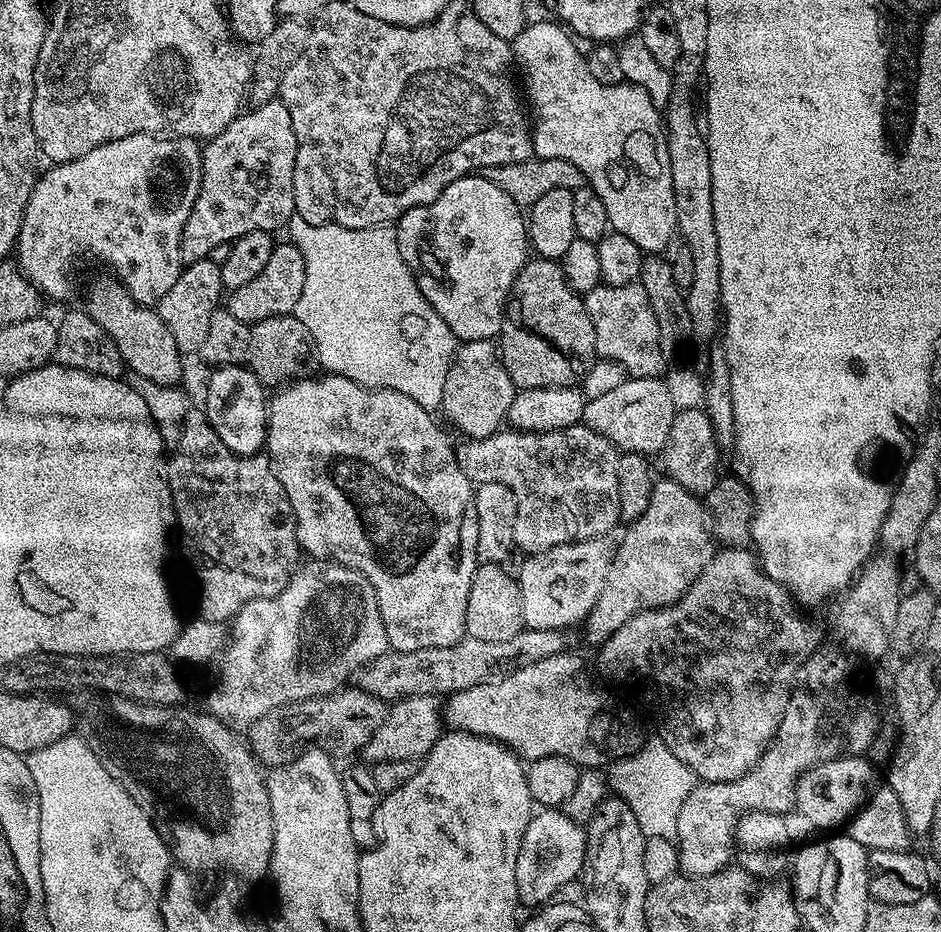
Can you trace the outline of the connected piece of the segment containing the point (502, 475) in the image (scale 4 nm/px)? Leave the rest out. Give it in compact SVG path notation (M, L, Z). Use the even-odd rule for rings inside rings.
M583 422L574 426L566 426L562 430L550 430L549 432L501 430L481 440L465 439L460 443L464 444L457 443L455 445L456 461L462 466L462 470L468 475L469 480L476 484L485 484L486 482L505 484L514 494L514 502L518 506L518 514L514 518L514 545L519 551L521 548L524 554L545 552L554 546L573 544L576 540L591 540L593 538L603 537L620 520L620 507L618 506L618 458L621 453L606 438L602 438L602 434L590 430Z

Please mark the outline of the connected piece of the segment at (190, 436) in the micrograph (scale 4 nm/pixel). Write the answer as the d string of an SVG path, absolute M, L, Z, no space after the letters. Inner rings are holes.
M192 406L184 419L182 438L178 438L167 457L166 475L174 520L184 543L184 556L200 591L199 619L224 624L231 621L246 602L270 598L288 585L288 579L301 563L302 549L292 507L267 455L239 456L226 450L222 438L214 434L214 426L210 426L203 407Z

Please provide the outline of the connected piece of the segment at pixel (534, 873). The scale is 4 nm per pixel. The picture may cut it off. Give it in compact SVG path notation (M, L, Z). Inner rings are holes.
M537 811L530 826L526 826L526 834L518 850L518 866L514 870L519 903L547 905L562 886L579 881L586 867L587 845L585 825L579 820L571 820L567 811Z

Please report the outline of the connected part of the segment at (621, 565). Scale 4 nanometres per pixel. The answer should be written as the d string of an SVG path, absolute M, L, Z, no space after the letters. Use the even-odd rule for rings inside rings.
M667 478L653 483L650 504L642 510L642 518L631 521L625 528L628 529L620 544L618 540L615 545L602 594L582 624L593 646L603 644L635 612L678 602L718 551L701 497Z

